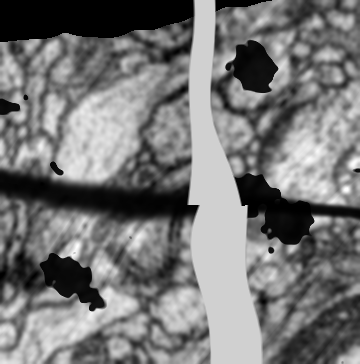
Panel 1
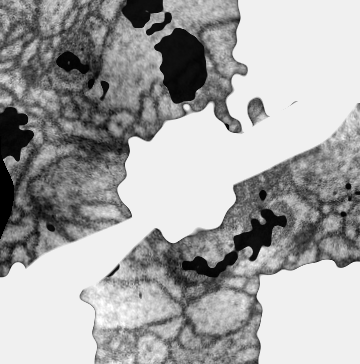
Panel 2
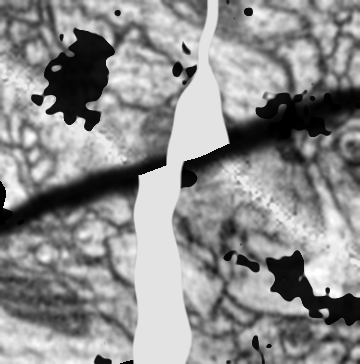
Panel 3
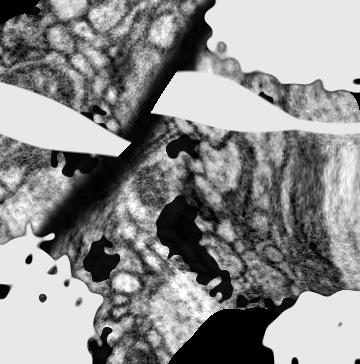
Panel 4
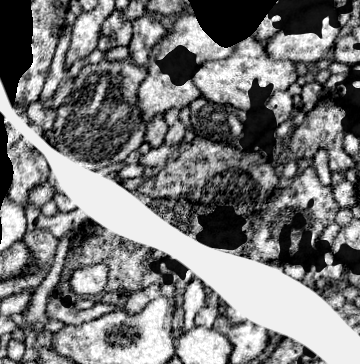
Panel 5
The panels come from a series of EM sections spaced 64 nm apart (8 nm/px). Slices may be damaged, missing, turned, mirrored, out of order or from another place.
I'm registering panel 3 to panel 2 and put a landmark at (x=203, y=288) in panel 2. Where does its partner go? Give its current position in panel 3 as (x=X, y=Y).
(x=206, y=258)

